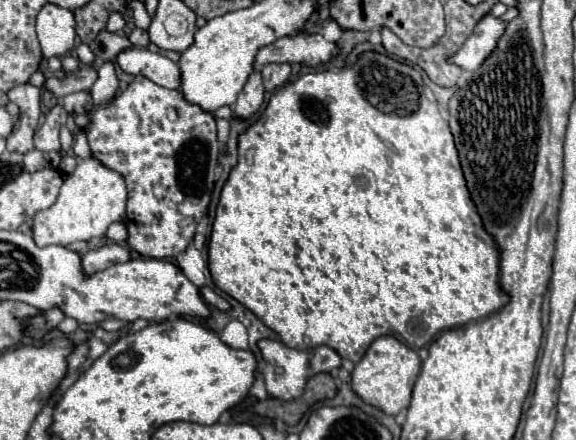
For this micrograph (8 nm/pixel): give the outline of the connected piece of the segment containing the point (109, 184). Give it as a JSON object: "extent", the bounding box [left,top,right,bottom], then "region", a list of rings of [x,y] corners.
{"extent":[33,158,127,246],"region":[[[85,158],[77,164],[73,174],[65,176],[57,202],[47,210],[37,212],[33,220],[35,244],[67,246],[71,242],[105,236],[109,224],[125,220],[125,204],[127,204],[127,186],[123,176],[119,176],[119,172],[115,170],[109,170],[95,158]]]}

